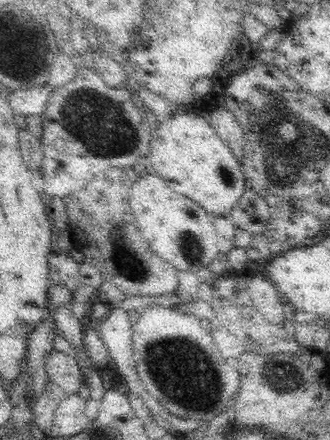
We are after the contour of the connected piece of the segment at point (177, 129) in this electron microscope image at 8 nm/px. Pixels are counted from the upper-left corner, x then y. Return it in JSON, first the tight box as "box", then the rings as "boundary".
{"box":[150,112,246,216],"boundary":[[[190,112],[172,114],[162,124],[160,124],[160,120],[156,120],[154,124],[158,124],[158,126],[154,128],[154,134],[151,134],[150,160],[152,160],[156,175],[160,176],[170,188],[174,188],[174,192],[184,194],[184,196],[192,198],[194,202],[198,202],[202,208],[206,208],[211,216],[227,216],[246,190],[246,179],[241,164],[234,158],[230,148],[218,138],[218,134],[212,130],[212,126],[198,114],[190,114]]]}

